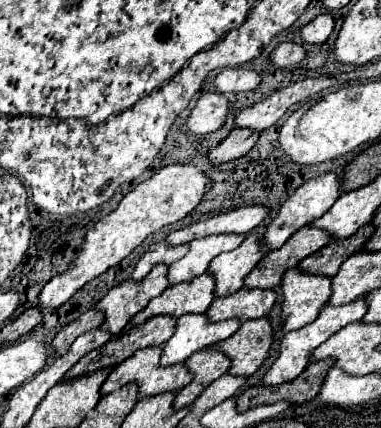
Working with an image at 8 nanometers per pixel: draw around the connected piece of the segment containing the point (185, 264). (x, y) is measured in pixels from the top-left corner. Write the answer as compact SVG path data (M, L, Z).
M210 235L204 239L192 241L190 251L180 261L170 265L170 271L168 271L170 285L190 281L190 279L206 273L210 261L216 255L240 247L244 239L246 239L246 235Z

